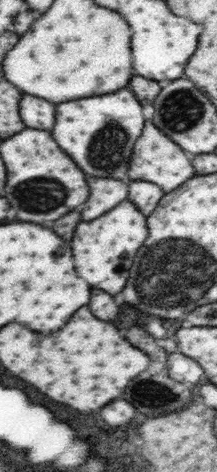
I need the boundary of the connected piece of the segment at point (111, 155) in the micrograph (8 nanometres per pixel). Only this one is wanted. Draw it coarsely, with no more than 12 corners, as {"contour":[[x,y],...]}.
{"contour":[[128,90],[60,104],[56,144],[122,180],[144,122]]}

